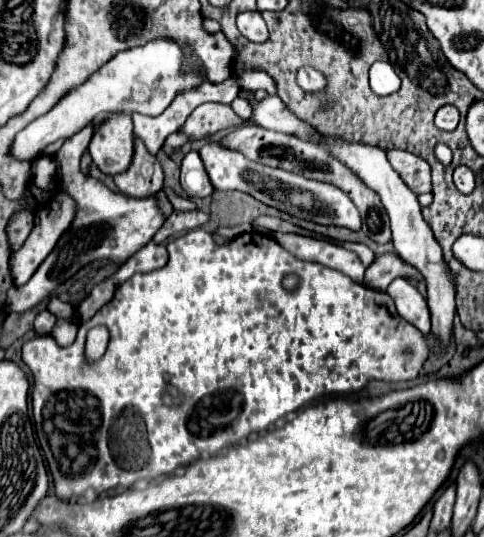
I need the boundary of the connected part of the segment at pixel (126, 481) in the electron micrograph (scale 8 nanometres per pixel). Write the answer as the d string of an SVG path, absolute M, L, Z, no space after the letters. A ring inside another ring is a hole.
M193 229L177 239L171 241L169 247L169 261L165 267L153 271L153 273L137 273L125 285L119 285L117 297L113 297L109 303L105 303L87 323L79 325L77 339L71 347L59 347L53 337L35 337L23 345L23 361L33 373L33 419L37 427L37 439L41 443L41 449L47 459L49 473L53 477L55 485L55 497L61 501L71 501L75 497L81 497L87 489L93 489L97 495L101 495L107 489L125 487L129 489L139 477L141 479L155 479L159 475L173 473L181 465L189 465L201 455L217 455L223 447L237 445L239 439L249 437L251 433L259 433L269 429L279 417L285 417L287 413L293 413L301 409L303 405L311 403L319 395L327 393L349 393L359 391L369 379L385 379L385 381L411 381L419 375L423 363L427 361L431 353L431 335L423 335L401 319L401 315L395 311L395 305L391 297L383 291L367 289L361 283L351 281L347 275L317 265L299 261L287 251L283 251L269 235L263 233L245 233L235 239L231 239L225 245L219 245L213 241L211 233L203 229ZM287 273L299 275L299 287L295 291L285 291L281 287L281 279ZM103 325L109 329L109 347L105 355L95 361L87 363L83 357L85 347L85 335L89 329Z

